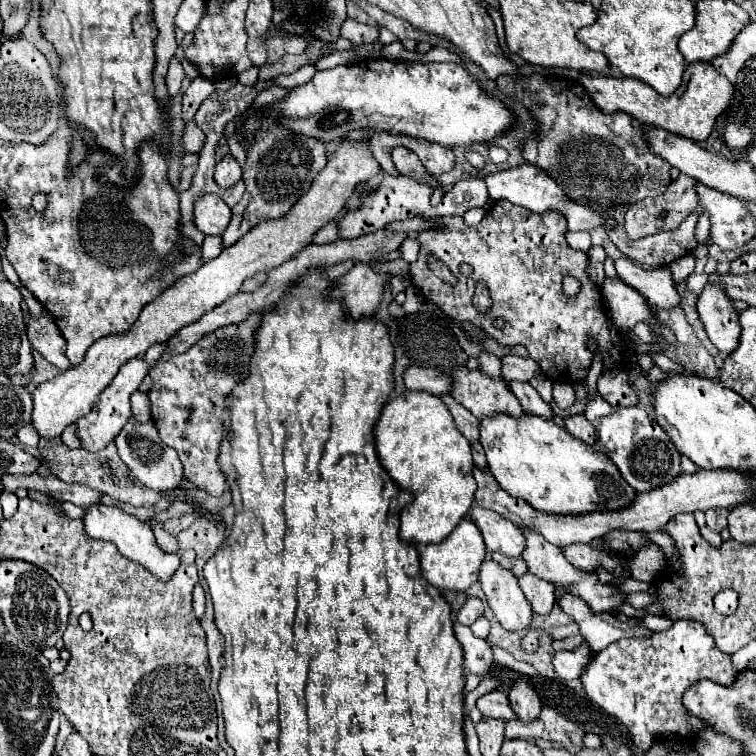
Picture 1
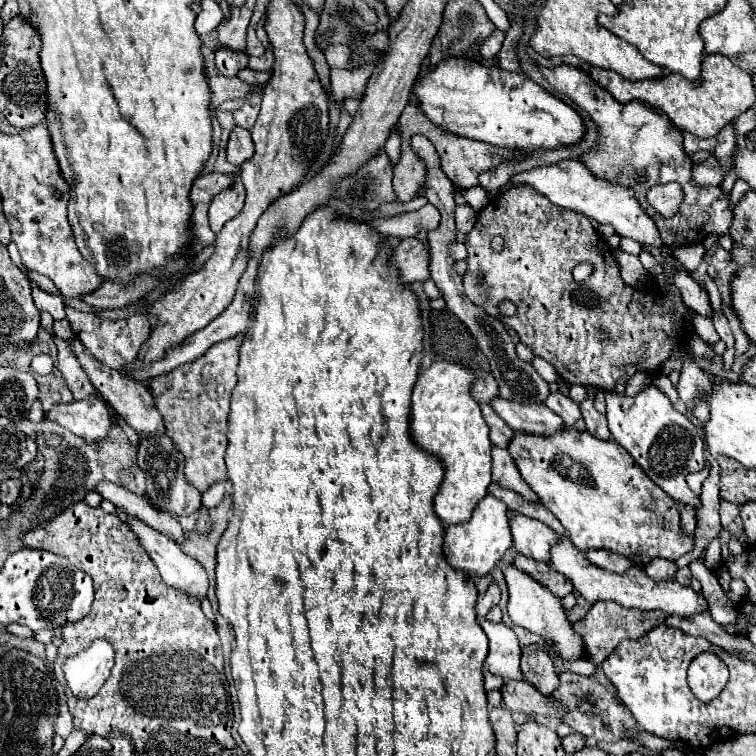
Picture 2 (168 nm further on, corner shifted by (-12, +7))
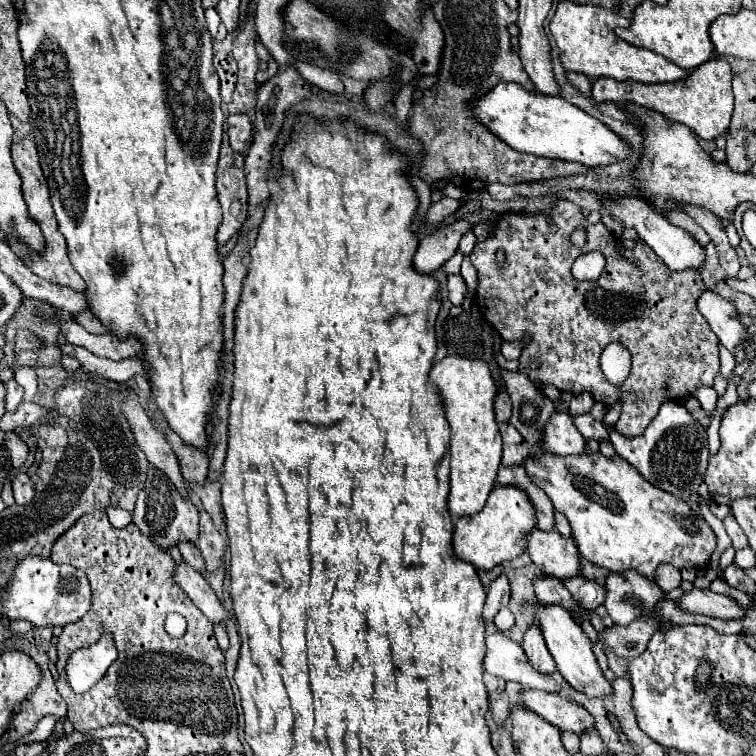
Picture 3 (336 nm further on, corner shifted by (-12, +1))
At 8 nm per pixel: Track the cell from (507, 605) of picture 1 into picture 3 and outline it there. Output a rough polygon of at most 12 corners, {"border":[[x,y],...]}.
{"border":[[530,607],[560,675],[588,697],[612,695],[572,613]]}

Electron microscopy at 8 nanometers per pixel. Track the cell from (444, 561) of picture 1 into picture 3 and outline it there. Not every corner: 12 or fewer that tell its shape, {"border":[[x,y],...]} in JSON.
{"border":[[496,485],[460,517],[454,551],[492,569],[526,551],[536,509],[516,485]]}

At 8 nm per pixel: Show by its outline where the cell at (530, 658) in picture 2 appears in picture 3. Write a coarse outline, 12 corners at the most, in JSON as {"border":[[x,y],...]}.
{"border":[[540,625],[526,629],[522,647],[542,673],[556,673]]}

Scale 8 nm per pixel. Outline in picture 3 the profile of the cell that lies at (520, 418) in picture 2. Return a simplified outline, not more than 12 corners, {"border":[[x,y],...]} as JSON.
{"border":[[554,413],[542,449],[586,453],[586,439],[568,413]]}

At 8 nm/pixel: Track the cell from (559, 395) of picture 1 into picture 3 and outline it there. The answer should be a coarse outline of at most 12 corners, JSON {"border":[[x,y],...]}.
{"border":[[580,393],[572,397],[570,415],[588,413],[594,405],[590,393]]}

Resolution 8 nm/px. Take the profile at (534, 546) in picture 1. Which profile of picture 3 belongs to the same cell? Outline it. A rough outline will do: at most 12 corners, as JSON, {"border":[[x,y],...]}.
{"border":[[694,587],[678,603],[686,611],[742,619],[746,609],[728,595]]}

